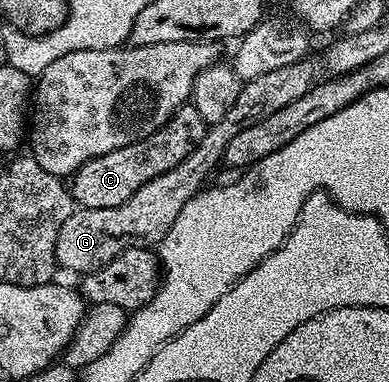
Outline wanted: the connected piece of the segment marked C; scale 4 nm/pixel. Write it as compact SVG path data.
M194 104L183 106L157 132L145 136L145 140L137 140L133 144L125 144L125 148L117 148L113 152L105 152L101 156L91 158L69 178L69 189L74 201L82 209L113 208L117 204L125 204L137 188L149 184L161 172L169 172L185 160L201 144L207 135L208 123L201 120L201 112L197 112Z

